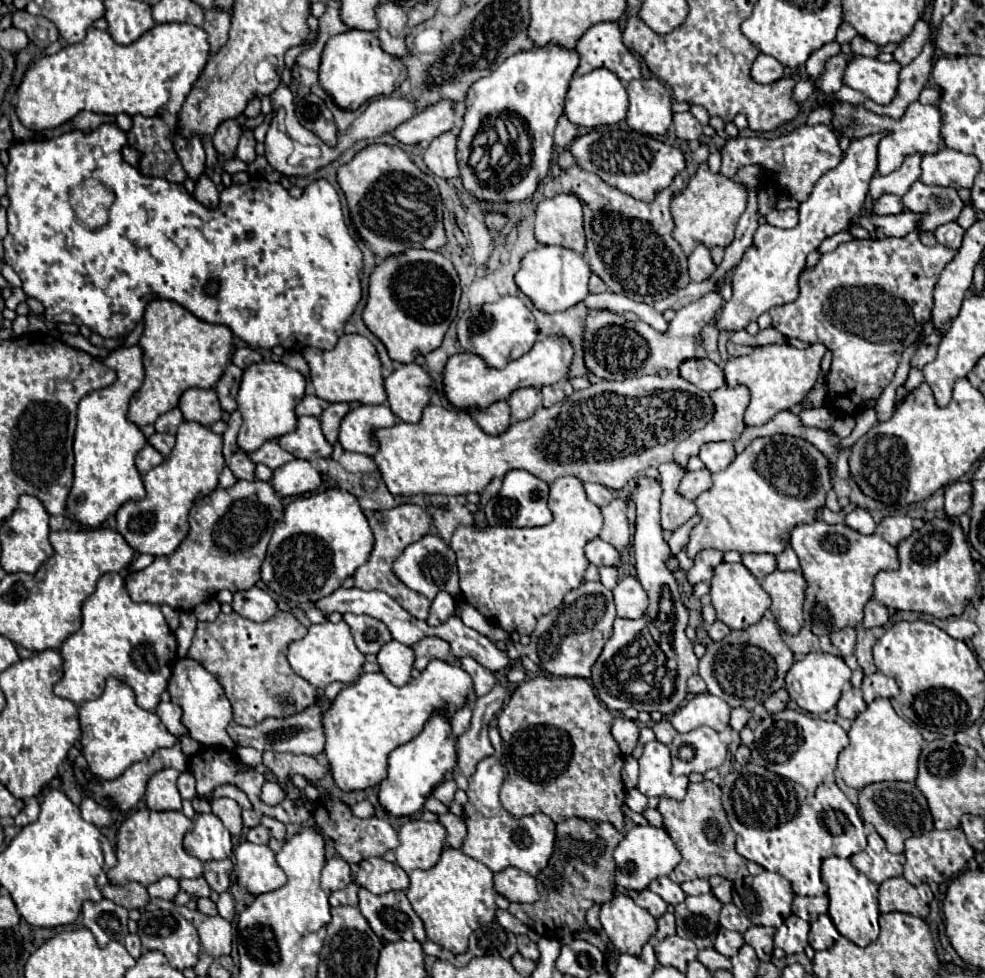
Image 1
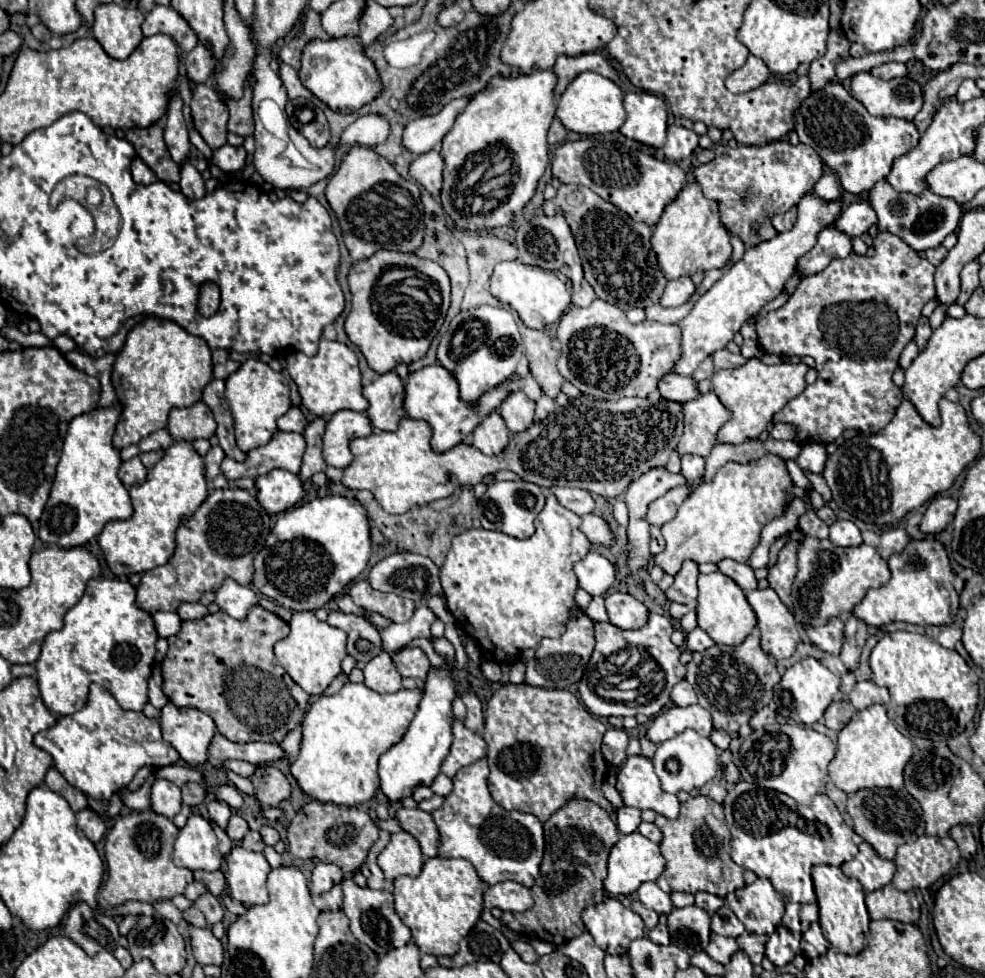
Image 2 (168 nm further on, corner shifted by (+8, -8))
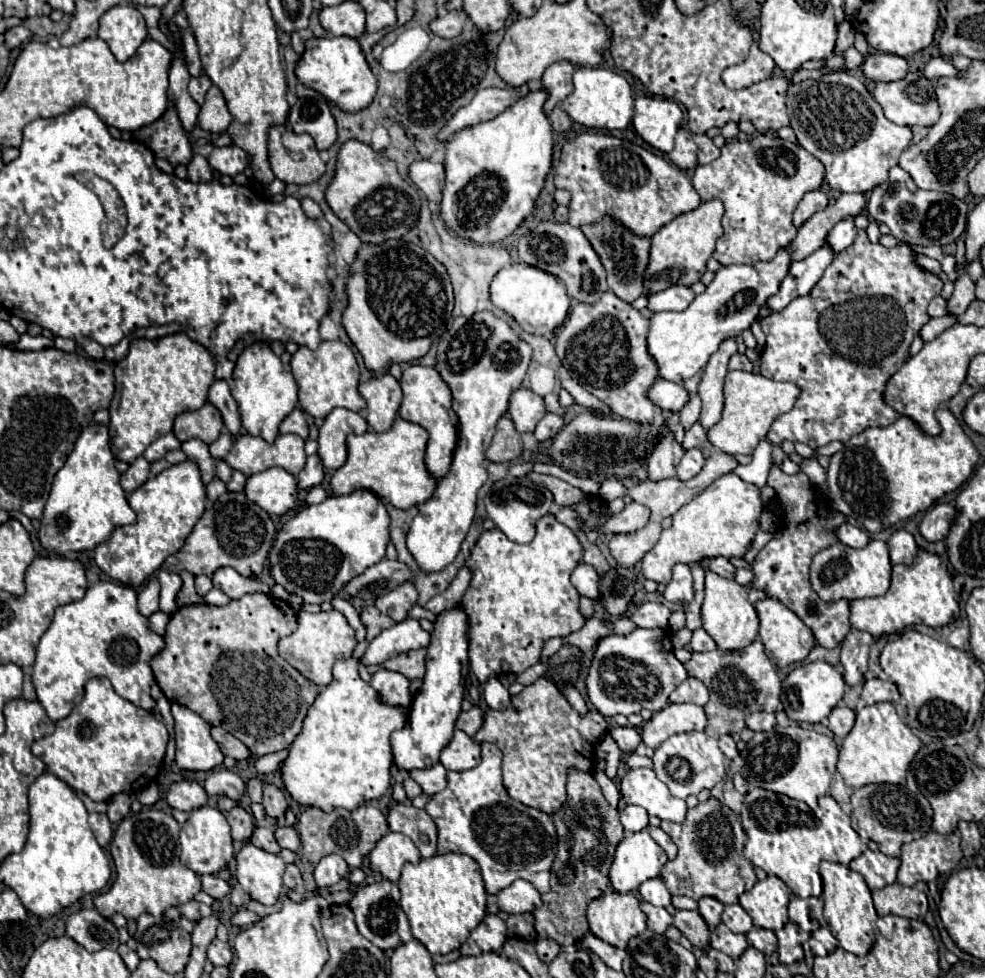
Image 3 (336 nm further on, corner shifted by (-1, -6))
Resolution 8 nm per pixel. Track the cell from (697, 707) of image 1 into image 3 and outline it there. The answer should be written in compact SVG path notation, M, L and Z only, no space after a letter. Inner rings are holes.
M669 704L661 712L655 712L653 718L643 728L643 742L649 748L661 746L669 736L691 730L705 730L707 714L703 706L697 704Z

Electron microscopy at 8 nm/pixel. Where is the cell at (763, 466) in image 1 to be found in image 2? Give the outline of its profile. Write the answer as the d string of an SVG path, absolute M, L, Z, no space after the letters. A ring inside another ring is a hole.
M766 454L756 462L750 462L746 466L736 464L736 462L728 462L724 464L712 482L704 482L702 486L698 486L678 508L676 516L672 522L662 526L662 536L666 540L666 546L660 554L656 554L652 558L652 562L656 566L660 566L666 574L674 576L684 560L694 560L694 562L720 562L724 558L730 560L740 560L746 562L752 548L758 544L760 540L760 532L762 526L780 516L784 512L784 502L786 502L786 494L784 490L790 486L790 476L786 472L786 464L784 460L780 460L774 454Z

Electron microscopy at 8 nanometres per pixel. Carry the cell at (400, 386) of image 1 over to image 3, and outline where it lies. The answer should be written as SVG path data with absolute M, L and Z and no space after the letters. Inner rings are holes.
M391 374L381 378L371 378L369 382L359 386L361 396L367 400L367 422L375 432L387 432L397 414L403 400L403 390L399 380Z

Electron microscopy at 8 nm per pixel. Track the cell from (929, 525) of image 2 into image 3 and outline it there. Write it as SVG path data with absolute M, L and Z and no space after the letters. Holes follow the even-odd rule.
M939 502L927 510L925 518L919 524L919 532L929 542L943 540L949 534L949 528L951 528L951 522L955 516L957 516L957 508L953 504Z

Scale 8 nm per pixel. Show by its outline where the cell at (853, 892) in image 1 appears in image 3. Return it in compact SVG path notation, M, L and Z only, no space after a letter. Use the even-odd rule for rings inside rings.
M821 862L819 874L823 878L823 914L829 924L829 930L833 936L839 940L839 946L855 956L865 956L873 942L875 942L875 922L877 922L877 912L873 908L871 900L871 890L867 882L863 880L861 874L853 872L851 868L835 862Z

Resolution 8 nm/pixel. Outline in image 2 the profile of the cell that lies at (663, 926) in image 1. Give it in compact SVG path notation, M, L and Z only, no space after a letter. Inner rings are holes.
M662 916L658 926L654 930L648 932L648 938L656 944L670 944L670 934L668 934L668 928L666 928L666 918Z

